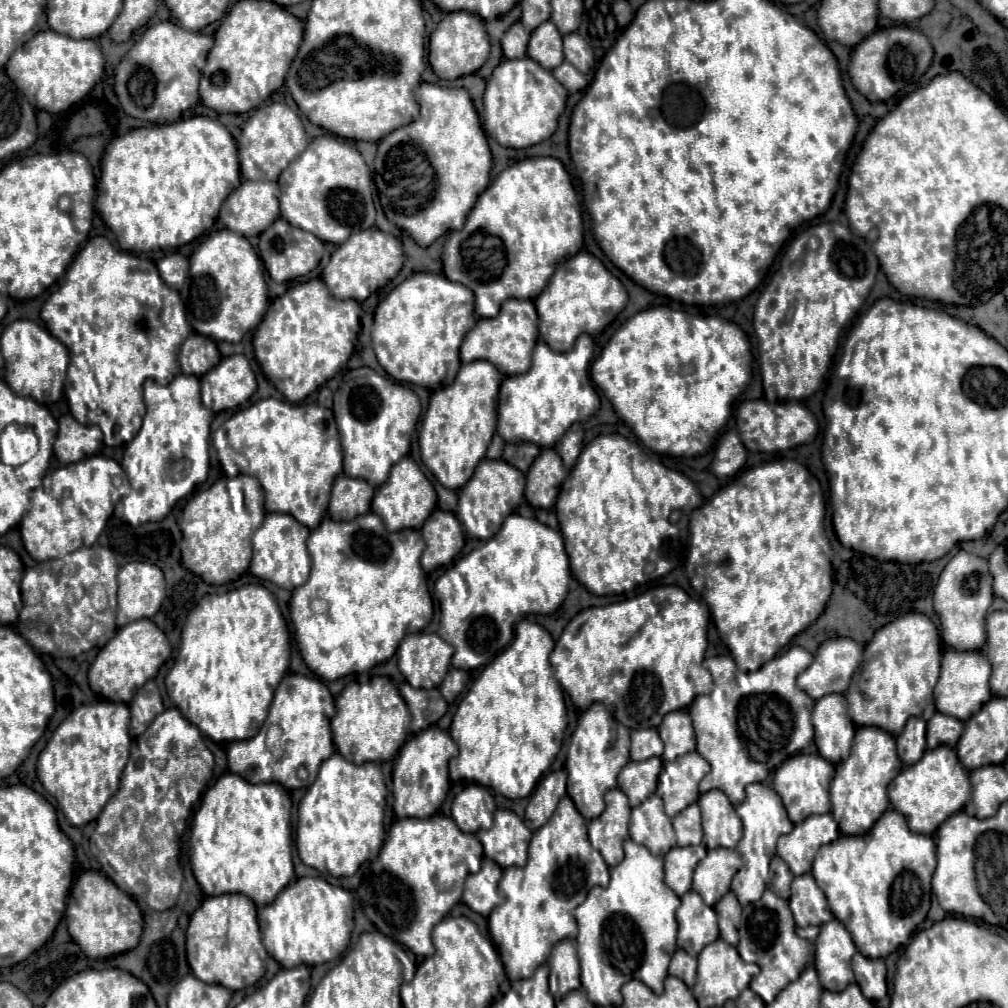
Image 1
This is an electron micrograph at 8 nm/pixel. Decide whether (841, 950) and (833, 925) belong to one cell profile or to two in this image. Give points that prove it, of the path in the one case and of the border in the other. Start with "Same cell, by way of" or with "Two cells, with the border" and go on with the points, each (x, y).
Same cell, by way of (845, 946)

